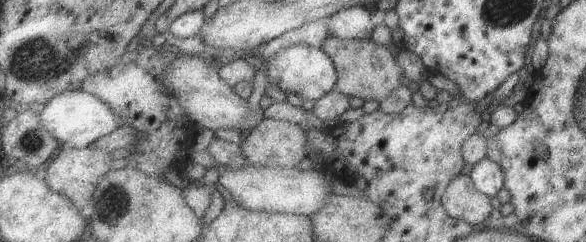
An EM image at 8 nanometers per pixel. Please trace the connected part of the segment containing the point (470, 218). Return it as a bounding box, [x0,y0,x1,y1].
[440,175,492,226]

